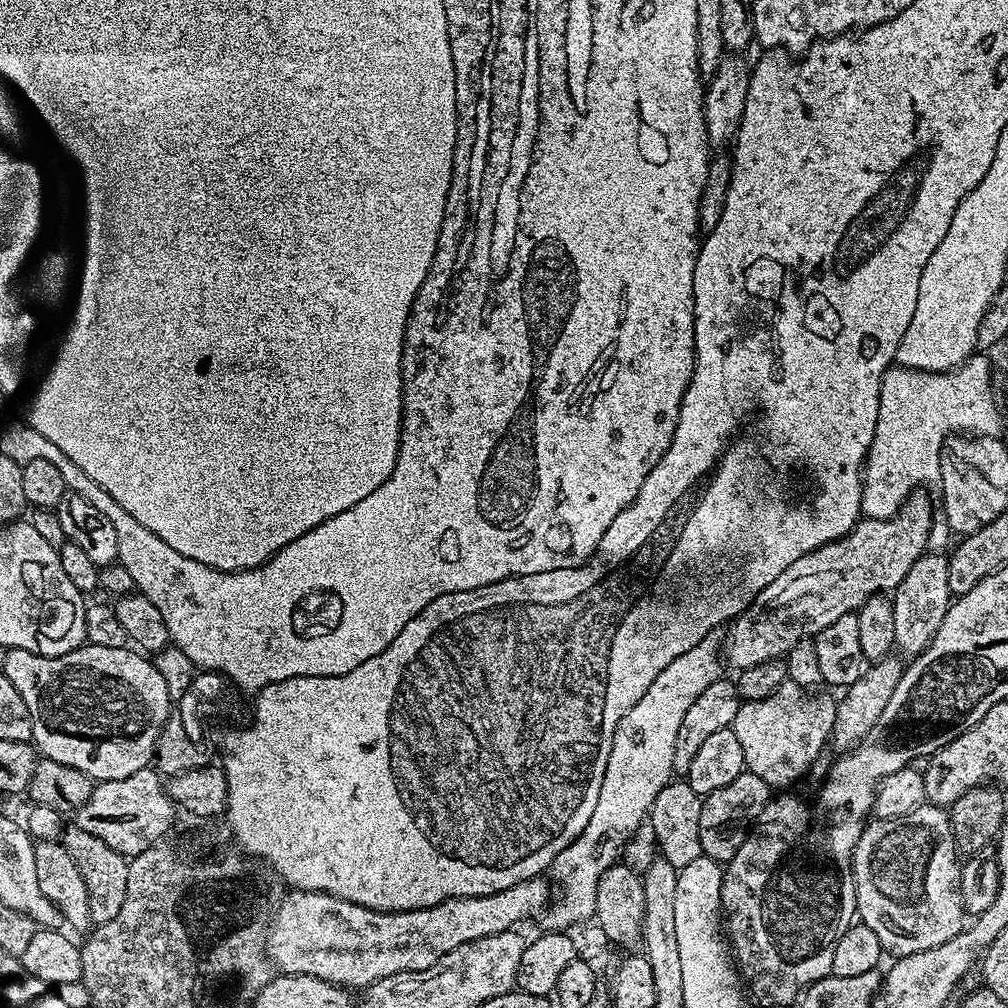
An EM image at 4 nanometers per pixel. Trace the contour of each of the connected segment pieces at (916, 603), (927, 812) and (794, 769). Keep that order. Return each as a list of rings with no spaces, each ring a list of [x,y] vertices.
[[[936,550],[925,551],[924,555],[910,566],[910,570],[906,570],[906,578],[902,578],[902,582],[894,590],[892,600],[896,648],[905,657],[917,656],[932,641],[934,634],[938,634],[938,626],[942,624],[942,618],[946,616],[952,599],[948,556]]]
[[[926,802],[923,806],[916,808],[902,818],[890,818],[889,820],[873,819],[864,825],[864,832],[858,838],[856,849],[852,855],[852,873],[854,874],[856,910],[859,923],[870,926],[870,930],[874,930],[874,935],[878,937],[880,947],[885,953],[893,952],[894,955],[900,956],[900,958],[906,958],[910,954],[918,954],[922,950],[930,950],[934,946],[942,946],[946,942],[950,942],[950,938],[954,938],[960,933],[966,924],[966,913],[962,906],[962,894],[960,893],[961,863],[961,857],[958,855],[956,835],[952,829],[952,823],[947,811],[943,807]]]
[[[785,682],[784,684],[778,686],[772,694],[761,700],[745,700],[740,705],[738,714],[734,718],[732,723],[732,729],[734,734],[738,734],[738,742],[742,746],[742,758],[744,759],[744,767],[747,771],[758,774],[758,778],[762,778],[768,784],[769,789],[778,790],[778,789],[787,789],[784,788],[787,784],[792,784],[816,759],[820,756],[820,751],[823,750],[824,744],[826,745],[831,741],[832,738],[832,727],[834,726],[834,718],[836,717],[836,700],[833,697],[828,696],[815,696],[817,693],[815,691],[803,688],[798,684],[791,682]]]

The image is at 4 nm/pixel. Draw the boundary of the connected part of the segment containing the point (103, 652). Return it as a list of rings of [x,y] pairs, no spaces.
[[[90,643],[61,656],[8,649],[2,671],[14,682],[14,690],[22,694],[22,702],[26,702],[26,710],[30,710],[32,740],[41,757],[82,770],[82,774],[91,776],[96,782],[130,778],[130,774],[153,763],[156,743],[168,717],[173,715],[174,702],[166,690],[166,678],[158,674],[155,663],[147,655],[132,651],[136,650]]]

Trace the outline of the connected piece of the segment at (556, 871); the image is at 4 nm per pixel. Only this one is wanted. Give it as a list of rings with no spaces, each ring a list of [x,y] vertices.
[[[689,654],[674,658],[674,662],[670,666],[666,666],[666,670],[662,674],[658,674],[658,678],[654,678],[654,682],[650,682],[650,690],[646,690],[646,694],[642,694],[642,698],[638,698],[636,705],[630,710],[626,710],[626,714],[618,722],[610,746],[610,758],[606,762],[606,774],[602,778],[602,790],[598,794],[598,803],[594,806],[594,814],[590,814],[590,822],[586,822],[586,830],[582,830],[582,834],[578,834],[578,838],[574,838],[574,842],[570,842],[570,846],[566,846],[566,850],[558,853],[552,862],[550,872],[551,875],[556,875],[556,880],[560,883],[560,900],[554,901],[552,909],[545,914],[543,925],[545,929],[568,930],[571,929],[571,924],[580,924],[583,920],[591,921],[595,917],[595,899],[599,879],[602,878],[602,874],[607,868],[621,859],[621,853],[628,840],[631,839],[632,833],[638,830],[640,824],[643,824],[651,813],[654,798],[658,798],[658,790],[665,788],[674,776],[671,767],[674,762],[674,742],[678,739],[678,732],[668,732],[668,758],[666,756],[632,756],[632,758],[628,758],[628,740],[636,740],[636,712],[638,712],[640,720],[648,720],[652,716],[652,720],[656,718],[656,720],[680,722],[680,719],[686,714],[688,704],[694,702],[694,698],[698,694],[702,694],[702,690],[706,686],[710,686],[712,680],[721,679],[722,676],[722,672],[720,672],[722,660],[719,655],[716,655],[717,657],[700,655]]]

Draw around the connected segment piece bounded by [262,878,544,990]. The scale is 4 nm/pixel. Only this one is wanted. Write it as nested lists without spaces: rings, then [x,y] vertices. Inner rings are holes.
[[[540,878],[523,880],[489,896],[463,896],[438,902],[429,908],[405,912],[379,912],[325,892],[288,890],[281,900],[279,897],[275,905],[268,921],[268,930],[264,933],[262,947],[268,959],[281,973],[289,976],[313,976],[331,984],[362,990],[392,973],[426,970],[434,966],[434,962],[438,962],[442,954],[448,954],[450,950],[478,937],[513,931],[519,920],[526,919],[535,910],[544,888],[542,881]]]

